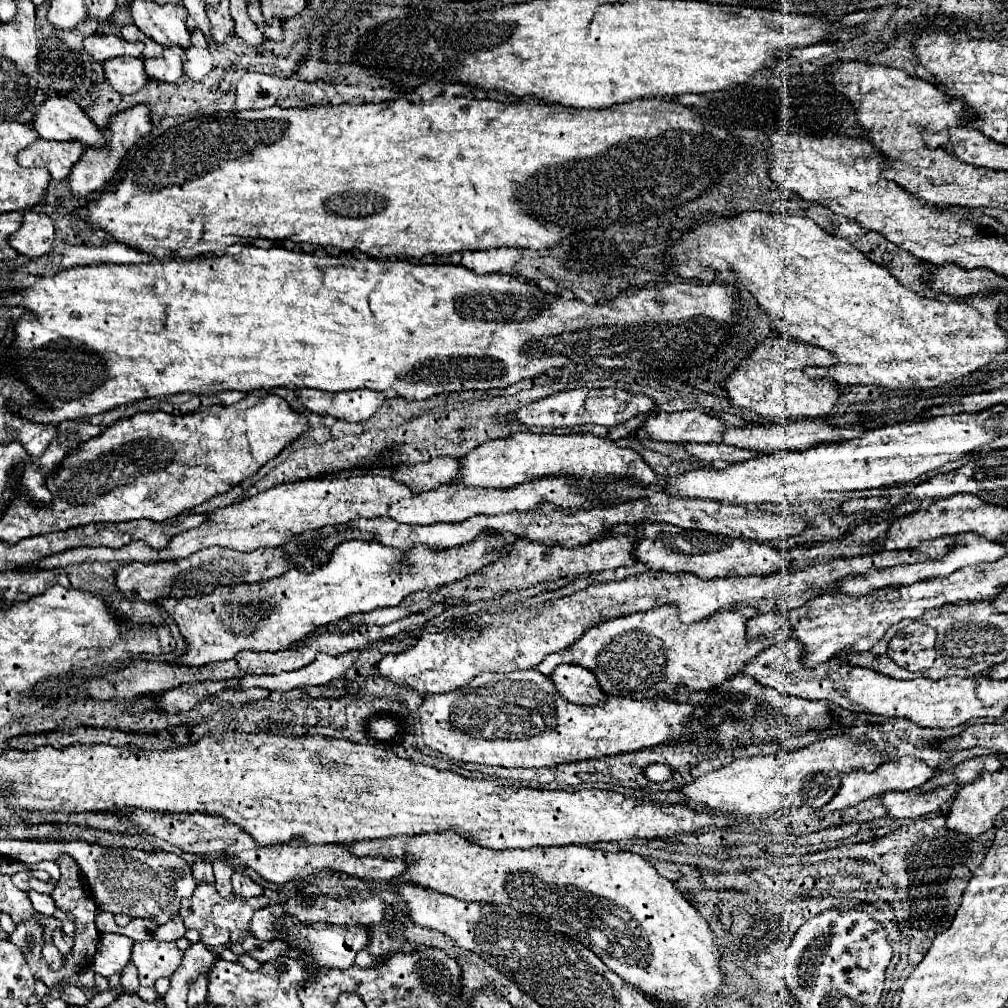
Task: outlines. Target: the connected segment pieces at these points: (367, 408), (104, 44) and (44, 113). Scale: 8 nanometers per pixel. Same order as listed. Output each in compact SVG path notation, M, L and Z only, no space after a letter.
M303 388L297 391L299 403L317 415L331 415L347 421L367 421L375 409L385 401L383 393L371 389L355 389L343 393L330 393L317 389Z
M95 33L83 41L85 51L91 59L103 63L115 57L141 57L143 45L141 43L129 43L123 37L117 35L103 35Z
M47 99L35 117L33 129L37 129L43 139L79 141L85 147L95 149L107 147L103 131L95 127L87 113L83 113L81 107L71 99Z

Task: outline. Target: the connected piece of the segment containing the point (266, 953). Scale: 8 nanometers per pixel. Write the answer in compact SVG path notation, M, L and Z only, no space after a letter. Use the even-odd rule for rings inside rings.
M251 935L246 938L243 941L245 942L245 951L249 951L248 953L253 955L255 959L259 959L259 963L271 961L277 955L295 955L295 951L287 951L281 941L267 941L265 943L265 941Z

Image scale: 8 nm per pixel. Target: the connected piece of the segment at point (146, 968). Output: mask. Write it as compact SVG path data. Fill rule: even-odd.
M161 941L135 942L132 960L137 967L139 981L143 987L155 987L155 981L161 977L171 977L183 961L183 951L177 943Z

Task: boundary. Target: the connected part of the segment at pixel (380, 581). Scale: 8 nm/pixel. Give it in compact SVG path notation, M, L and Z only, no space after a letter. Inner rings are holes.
M481 535L467 547L431 555L427 547L415 547L411 555L399 555L391 547L375 541L343 541L333 549L331 559L321 571L303 573L287 571L281 577L217 587L209 595L163 599L161 607L173 615L181 637L187 643L185 655L171 665L201 667L215 661L233 659L239 651L279 651L305 639L315 627L337 623L353 613L369 613L381 607L395 607L407 595L417 591L433 591L441 585L459 581L475 571L481 571L503 547L515 541L513 535ZM403 563L405 567L401 567Z

